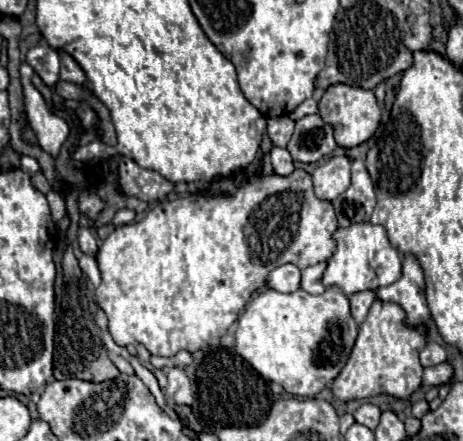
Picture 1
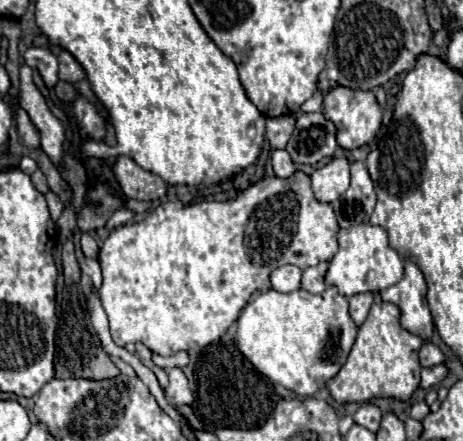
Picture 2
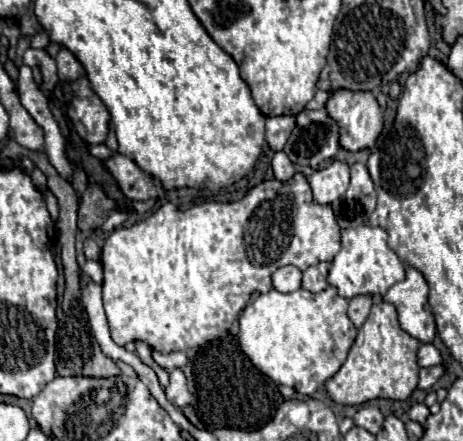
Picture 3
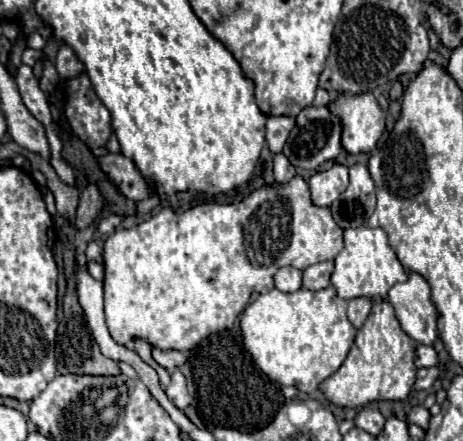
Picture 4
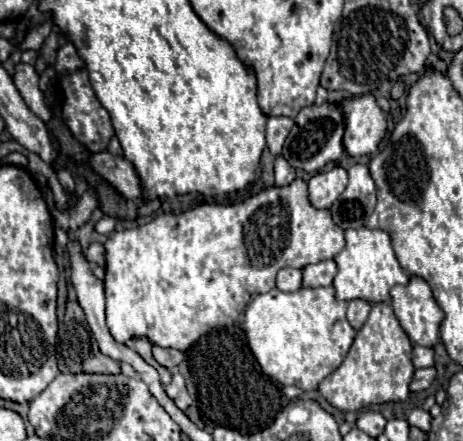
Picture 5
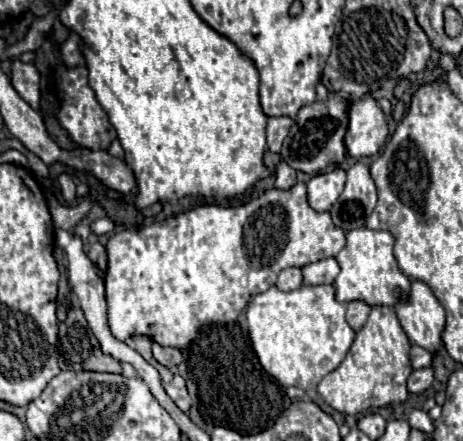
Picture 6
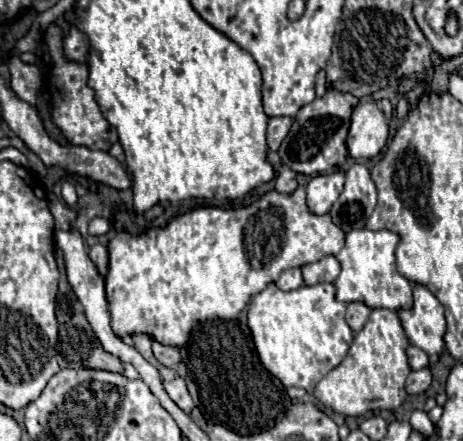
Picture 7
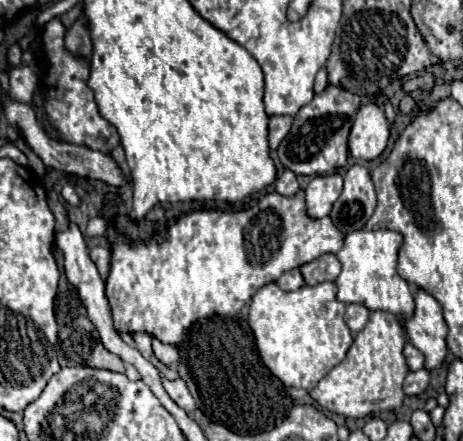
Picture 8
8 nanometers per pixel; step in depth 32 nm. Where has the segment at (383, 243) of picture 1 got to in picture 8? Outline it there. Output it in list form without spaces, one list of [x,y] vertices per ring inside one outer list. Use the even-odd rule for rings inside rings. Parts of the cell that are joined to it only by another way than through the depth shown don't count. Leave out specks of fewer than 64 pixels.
[[[356,230],[348,234],[344,246],[336,254],[342,264],[342,272],[336,278],[338,300],[344,304],[364,304],[370,312],[386,310],[398,316],[400,324],[404,324],[404,320],[414,314],[414,296],[408,282],[396,272],[400,244],[402,236],[394,230]]]

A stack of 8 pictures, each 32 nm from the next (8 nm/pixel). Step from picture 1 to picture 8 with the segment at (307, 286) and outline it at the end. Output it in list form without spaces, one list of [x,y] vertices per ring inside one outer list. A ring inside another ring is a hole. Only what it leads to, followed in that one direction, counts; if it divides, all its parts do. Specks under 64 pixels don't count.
[[[324,254],[304,266],[300,266],[300,272],[306,280],[306,284],[314,286],[320,282],[334,282],[340,274],[340,262],[334,254]]]

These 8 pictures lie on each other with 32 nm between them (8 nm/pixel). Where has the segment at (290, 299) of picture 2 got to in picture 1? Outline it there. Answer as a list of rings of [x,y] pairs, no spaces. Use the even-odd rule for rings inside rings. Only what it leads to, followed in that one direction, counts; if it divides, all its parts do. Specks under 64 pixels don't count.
[[[338,286],[312,296],[302,288],[290,294],[264,290],[244,308],[236,328],[236,352],[266,380],[280,384],[294,396],[312,398],[344,368],[358,336],[350,302]]]

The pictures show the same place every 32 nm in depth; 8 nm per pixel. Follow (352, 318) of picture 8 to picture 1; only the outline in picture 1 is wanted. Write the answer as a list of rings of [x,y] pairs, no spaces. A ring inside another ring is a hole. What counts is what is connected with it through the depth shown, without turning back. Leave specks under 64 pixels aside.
[[[370,290],[358,292],[358,294],[352,294],[352,296],[350,296],[350,312],[352,312],[352,316],[354,316],[354,320],[356,320],[358,324],[364,322],[366,314],[368,314],[368,308],[370,308],[370,304],[374,302],[374,298],[376,298],[376,294],[370,292]]]

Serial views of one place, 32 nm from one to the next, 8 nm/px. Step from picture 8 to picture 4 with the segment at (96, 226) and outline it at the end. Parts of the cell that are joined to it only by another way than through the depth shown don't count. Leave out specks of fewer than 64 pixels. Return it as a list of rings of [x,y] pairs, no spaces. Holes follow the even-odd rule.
[[[110,214],[110,216],[104,216],[98,224],[98,232],[100,234],[110,234],[116,230],[116,226],[122,222],[122,216],[116,216],[116,214]]]

